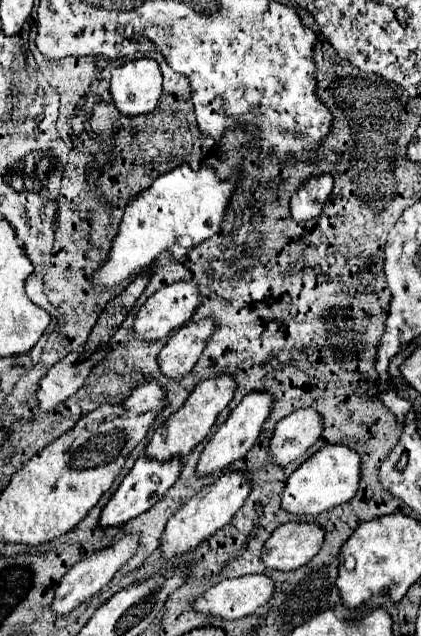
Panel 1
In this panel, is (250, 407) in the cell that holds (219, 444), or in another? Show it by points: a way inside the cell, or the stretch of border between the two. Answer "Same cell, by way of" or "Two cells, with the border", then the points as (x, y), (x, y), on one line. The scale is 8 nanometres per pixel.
Same cell, by way of (234, 424)

